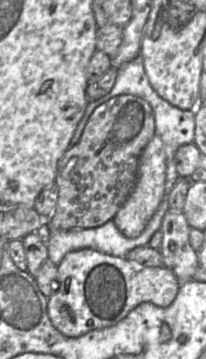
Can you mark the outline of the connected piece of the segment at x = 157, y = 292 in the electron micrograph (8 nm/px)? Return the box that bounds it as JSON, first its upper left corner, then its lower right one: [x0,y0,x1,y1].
[47,248,181,337]

